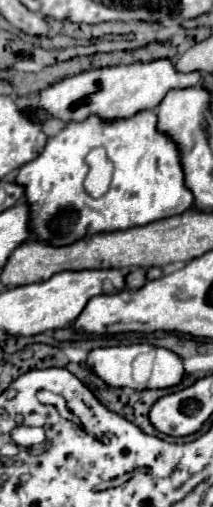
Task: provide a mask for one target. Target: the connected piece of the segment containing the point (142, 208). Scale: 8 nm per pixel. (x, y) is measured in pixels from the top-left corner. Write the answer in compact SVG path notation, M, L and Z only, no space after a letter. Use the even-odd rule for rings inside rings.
M142 110L120 120L104 120L94 114L82 122L68 122L48 140L38 158L18 170L16 182L26 186L26 200L34 202L36 238L54 246L66 246L102 230L144 226L146 222L182 214L194 204L194 196L184 184L180 148L168 134L158 130L154 110ZM96 146L106 148L114 164L110 190L100 198L92 198L84 190L84 178L88 174L86 154Z

